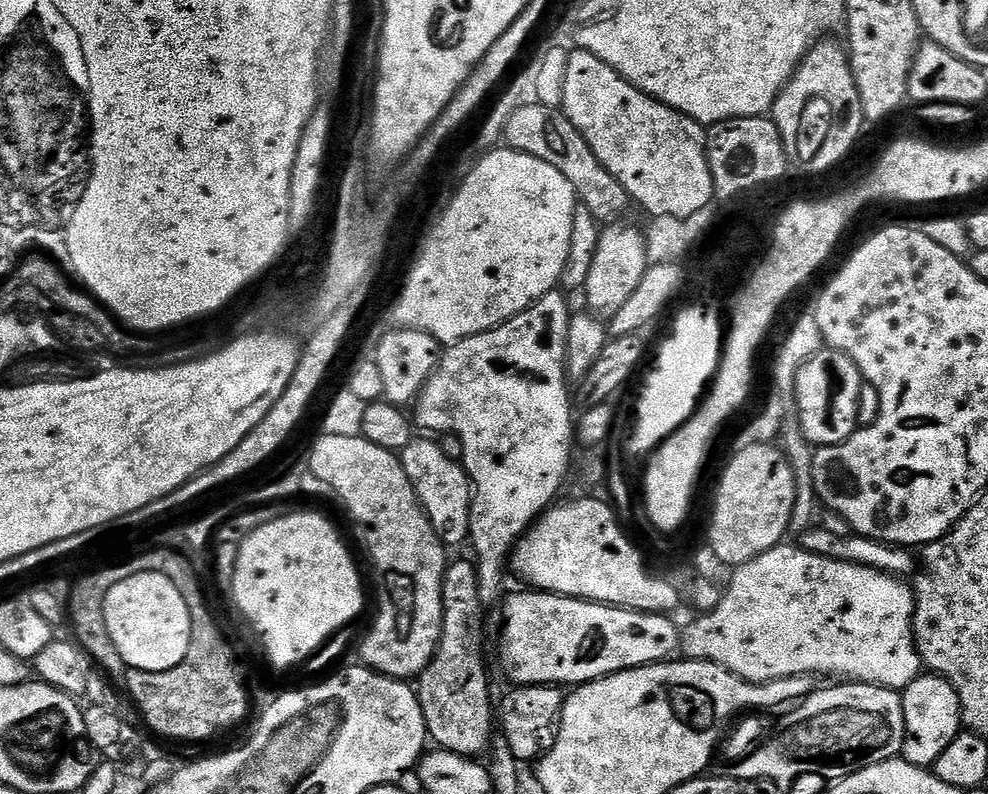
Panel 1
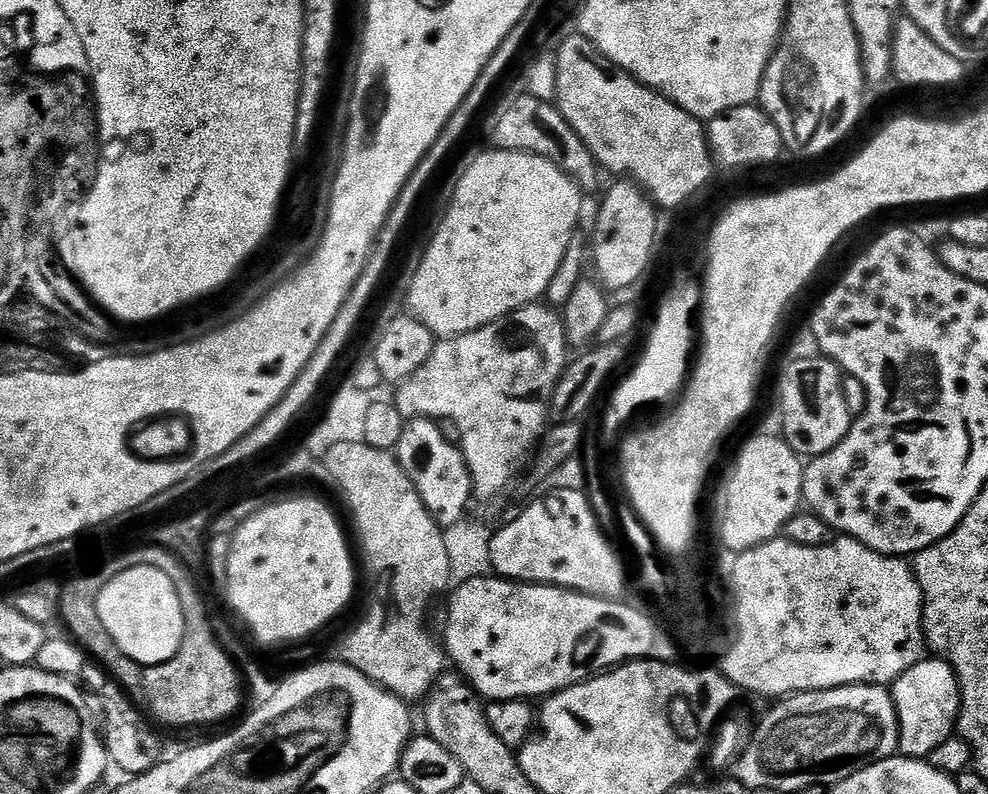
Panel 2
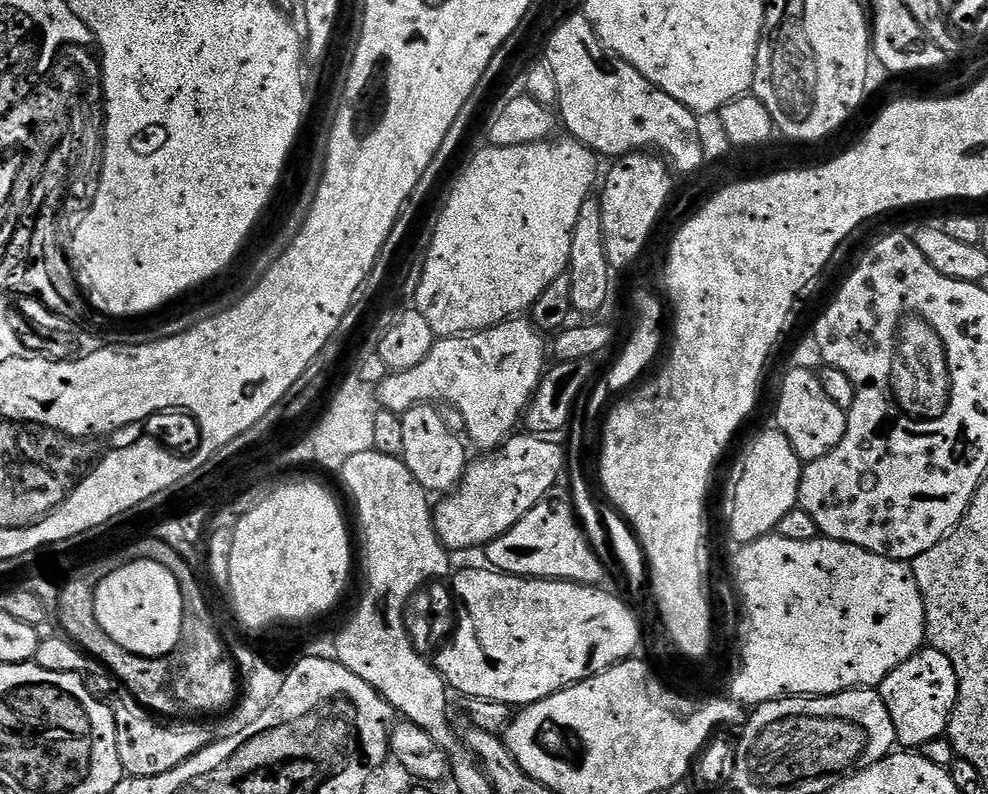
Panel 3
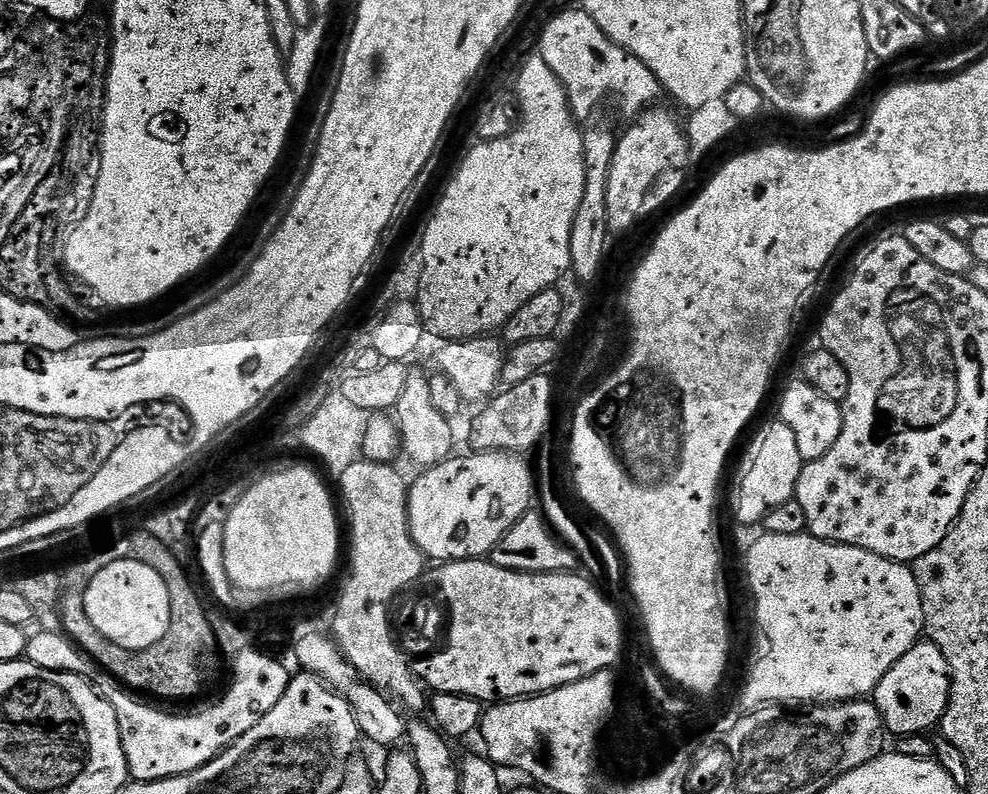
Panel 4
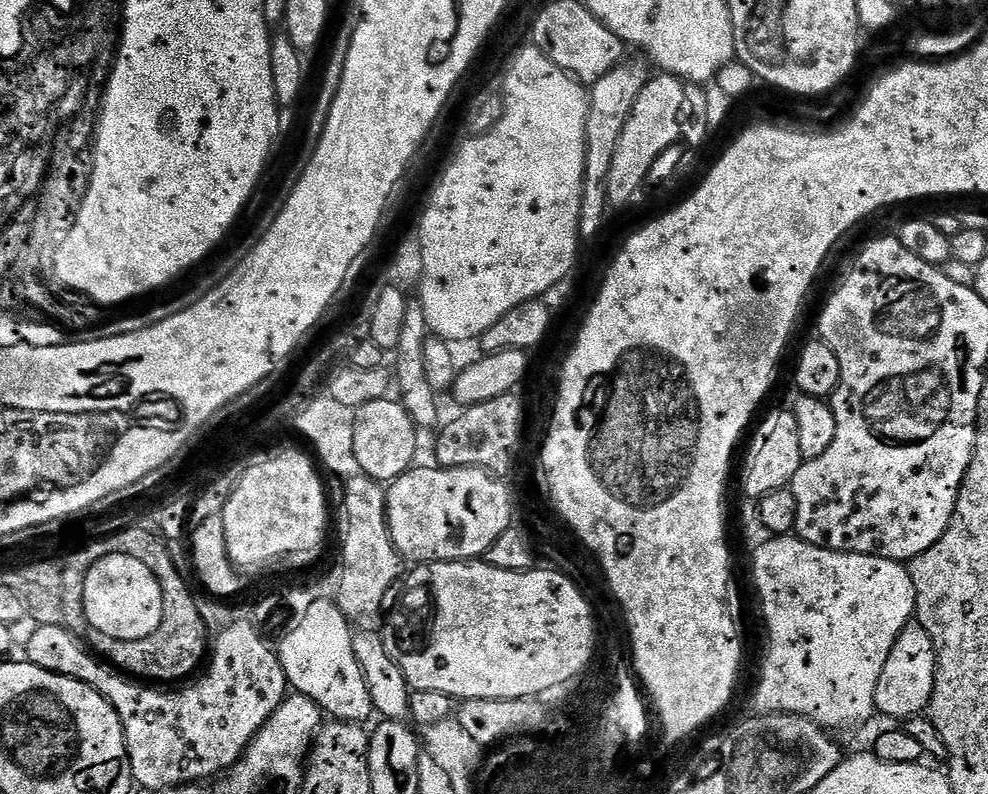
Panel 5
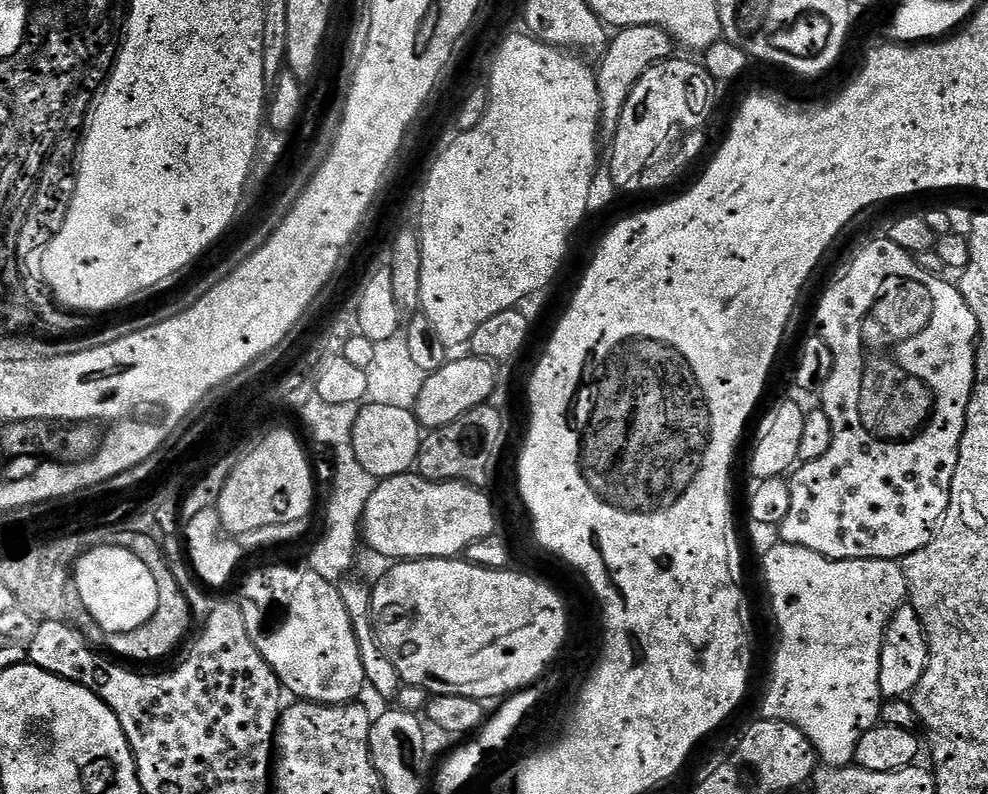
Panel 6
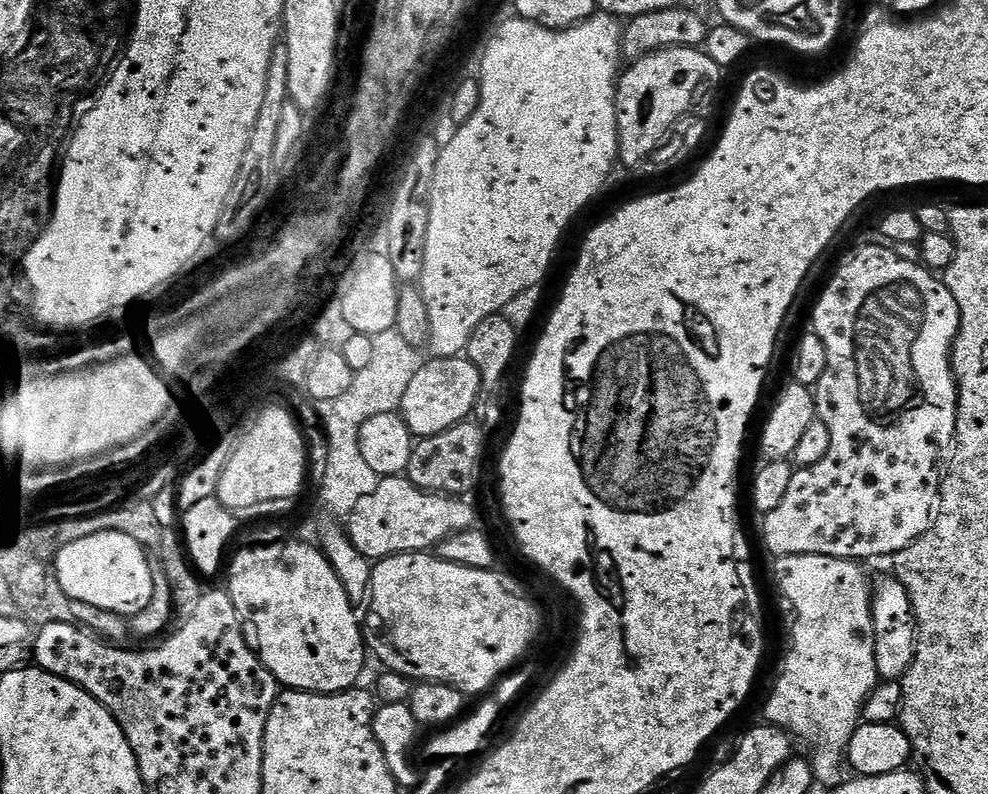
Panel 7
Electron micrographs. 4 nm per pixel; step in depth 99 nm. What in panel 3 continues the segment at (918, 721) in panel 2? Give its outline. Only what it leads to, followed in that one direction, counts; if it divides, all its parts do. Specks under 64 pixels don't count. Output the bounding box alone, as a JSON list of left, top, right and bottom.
[878,646,958,750]

